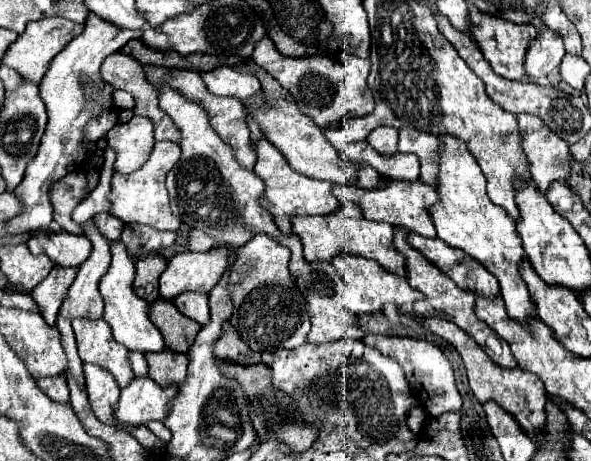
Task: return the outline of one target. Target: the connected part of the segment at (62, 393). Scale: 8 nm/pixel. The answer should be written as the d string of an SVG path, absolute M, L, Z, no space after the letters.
M60 374L60 376L48 376L48 378L38 378L36 380L36 386L48 396L52 398L54 402L60 402L64 404L68 400L68 382L66 382L66 376Z

